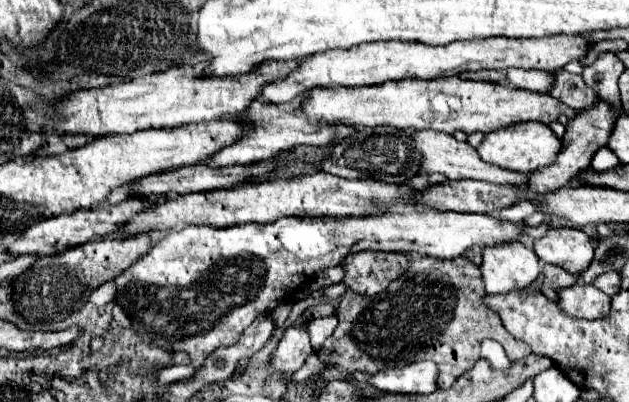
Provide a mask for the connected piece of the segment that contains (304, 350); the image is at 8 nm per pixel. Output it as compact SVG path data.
M289 326L275 352L271 354L271 360L269 360L269 366L275 370L275 372L281 372L285 376L291 376L293 372L297 372L307 356L313 352L311 344L309 344L309 334L305 328L297 328L297 326Z

